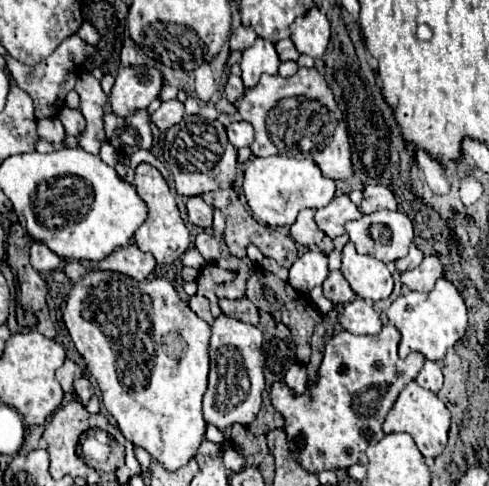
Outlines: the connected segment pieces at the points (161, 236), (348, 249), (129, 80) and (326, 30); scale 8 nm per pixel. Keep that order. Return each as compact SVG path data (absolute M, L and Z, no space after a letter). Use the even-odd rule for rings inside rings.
M140 163L136 167L136 177L134 177L134 187L140 195L140 199L148 205L148 217L146 221L138 227L138 231L134 233L136 245L146 251L152 253L156 257L158 263L172 263L176 261L190 245L190 235L184 227L184 221L178 213L178 207L174 203L174 197L168 189L168 183L162 179L160 171L148 163Z
M348 243L342 249L342 275L360 299L380 301L388 299L392 293L394 281L386 263L370 255L356 253L354 243Z
M122 67L110 93L110 107L118 117L146 109L162 93L162 73L156 67Z
M312 7L306 15L298 17L290 25L290 31L298 53L310 55L312 59L322 57L330 43L330 23L316 7Z

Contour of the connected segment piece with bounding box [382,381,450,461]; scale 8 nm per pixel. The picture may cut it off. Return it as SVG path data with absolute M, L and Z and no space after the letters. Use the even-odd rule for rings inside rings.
M410 381L402 389L402 393L398 395L390 413L386 415L382 429L384 429L384 433L408 433L408 435L412 435L420 453L430 461L442 453L442 449L448 441L448 427L450 427L450 411L446 409L446 405L432 391L426 391L416 381Z

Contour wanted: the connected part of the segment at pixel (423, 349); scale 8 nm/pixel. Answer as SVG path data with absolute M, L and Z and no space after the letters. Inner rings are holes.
M438 279L430 293L406 291L400 295L388 309L390 323L400 331L400 357L406 357L410 351L420 351L426 359L438 361L446 351L464 337L468 327L468 311L462 299L462 293L446 279Z

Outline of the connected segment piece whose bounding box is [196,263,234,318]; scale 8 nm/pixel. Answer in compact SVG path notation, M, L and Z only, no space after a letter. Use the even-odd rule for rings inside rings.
M208 263L200 271L200 275L196 279L196 283L198 283L198 295L204 295L210 301L211 313L214 318L217 318L222 313L220 307L218 307L218 297L214 293L216 283L230 281L232 277L234 277L234 273L230 273L226 269L220 269L216 263Z

